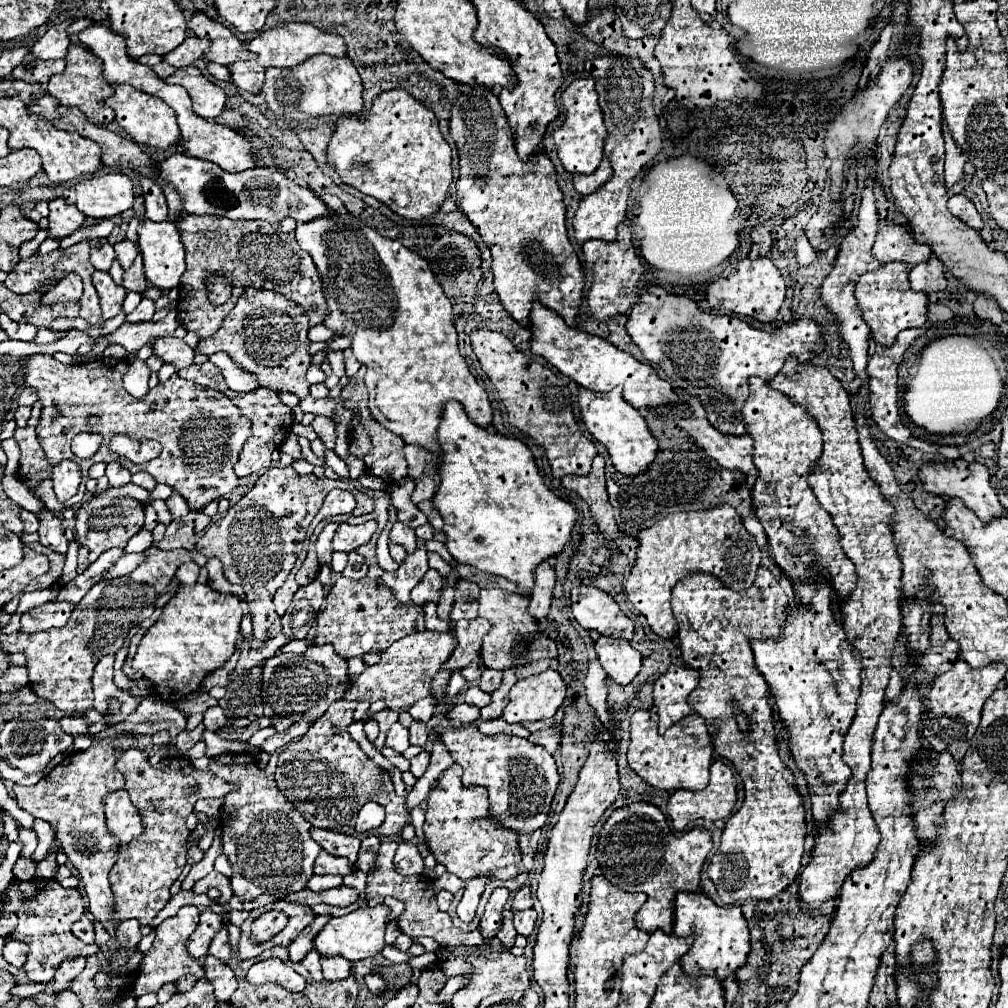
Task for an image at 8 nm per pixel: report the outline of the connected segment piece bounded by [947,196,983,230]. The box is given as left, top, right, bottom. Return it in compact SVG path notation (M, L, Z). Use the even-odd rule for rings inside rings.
M951 196L947 202L947 208L953 216L957 216L969 228L975 228L975 230L983 228L983 220L981 220L979 212L975 210L975 206L965 196Z

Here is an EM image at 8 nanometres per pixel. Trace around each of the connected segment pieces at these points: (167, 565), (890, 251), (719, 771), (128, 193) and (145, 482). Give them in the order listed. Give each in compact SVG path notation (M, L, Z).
M151 546L149 550L145 550L145 554L147 562L141 564L137 570L133 570L129 576L137 582L151 584L159 594L169 586L177 568L193 560L191 552L187 550L157 550Z
M889 224L877 232L873 256L881 262L899 260L909 266L917 266L919 262L931 258L931 248L927 244L917 244L907 226Z
M715 760L711 764L711 780L709 780L709 786L701 792L691 792L691 790L675 790L671 794L671 800L667 804L667 814L675 826L675 830L683 832L685 826L691 822L691 820L697 820L697 818L705 818L705 820L723 820L731 814L733 806L735 806L735 800L737 800L737 782L735 782L735 776L731 772L731 768L721 762L721 760Z
M95 174L63 192L67 204L75 204L89 218L113 218L133 208L133 184L129 176Z
M134 474L131 477L131 482L145 490L153 490L157 486L157 482L149 474Z

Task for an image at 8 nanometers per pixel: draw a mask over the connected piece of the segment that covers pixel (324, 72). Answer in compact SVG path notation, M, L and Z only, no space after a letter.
M319 54L293 68L267 68L261 94L277 118L285 122L305 122L321 114L357 114L363 108L361 90L361 78L347 56L333 58Z

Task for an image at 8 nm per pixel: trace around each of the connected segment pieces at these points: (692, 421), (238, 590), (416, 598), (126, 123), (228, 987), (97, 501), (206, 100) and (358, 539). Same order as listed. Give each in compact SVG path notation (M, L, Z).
M689 396L689 414L679 420L679 428L685 428L691 438L723 468L741 470L749 478L757 476L757 468L753 464L753 444L749 436L729 436L721 434L717 428L709 424L705 418L705 410L695 396Z
M209 558L209 564L207 564L207 570L209 570L209 586L221 594L233 594L233 596L239 596L243 600L247 600L245 596L245 590L237 584L229 584L223 576L223 566L221 562L217 562L217 558Z
M429 570L425 578L411 590L411 600L417 606L423 606L425 602L439 602L439 592L443 588L443 578L437 570Z
M127 84L115 86L115 94L111 98L107 98L105 104L115 110L115 118L119 122L119 126L137 144L147 144L147 146L167 150L169 146L175 146L181 138L179 136L179 126L177 126L177 120L175 120L175 112L163 100L159 100L155 96L149 96L149 94L143 94L143 92L135 90L133 86L127 86Z
M211 954L205 956L203 970L205 970L205 978L209 978L209 982L215 988L215 998L221 1002L227 1002L231 998L231 994L237 990L237 978L235 978L233 970Z
M91 498L81 504L75 514L75 534L79 544L89 548L89 562L95 562L105 550L113 546L127 546L129 538L143 528L145 506L135 498Z
M185 66L181 70L175 70L165 82L183 86L193 100L195 114L205 120L217 118L225 108L225 100L227 100L225 92L213 82L209 82L195 66Z
M365 522L359 526L339 524L335 538L333 538L333 550L349 554L349 552L357 550L361 544L369 544L375 528L377 528L377 522Z

